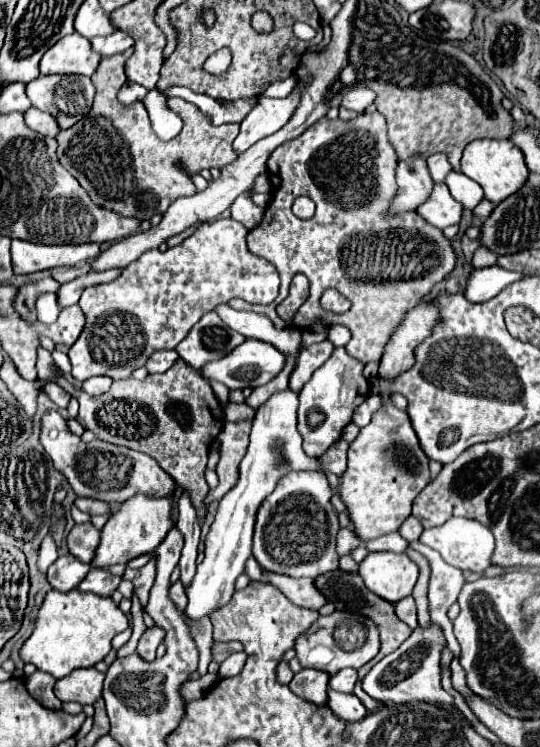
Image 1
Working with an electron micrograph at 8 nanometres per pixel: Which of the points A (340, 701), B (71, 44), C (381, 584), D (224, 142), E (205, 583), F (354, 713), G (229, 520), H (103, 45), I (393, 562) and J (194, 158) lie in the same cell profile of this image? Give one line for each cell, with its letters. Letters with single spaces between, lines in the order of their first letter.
A F
B
C I
D J
E G
H

